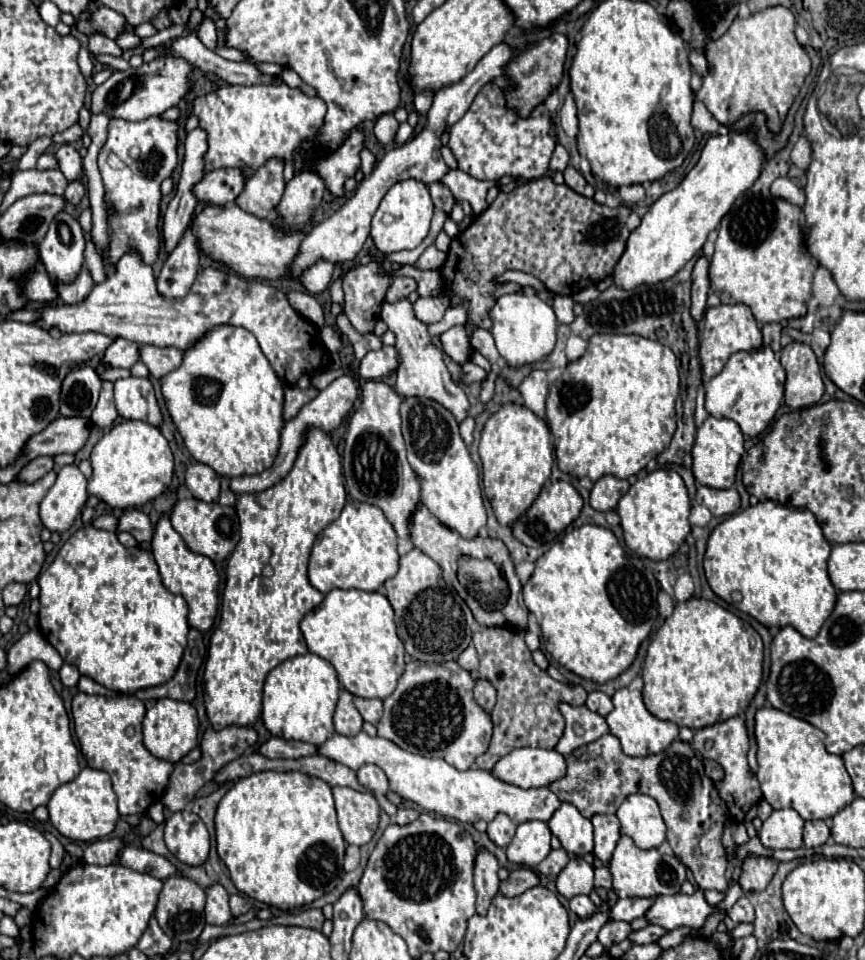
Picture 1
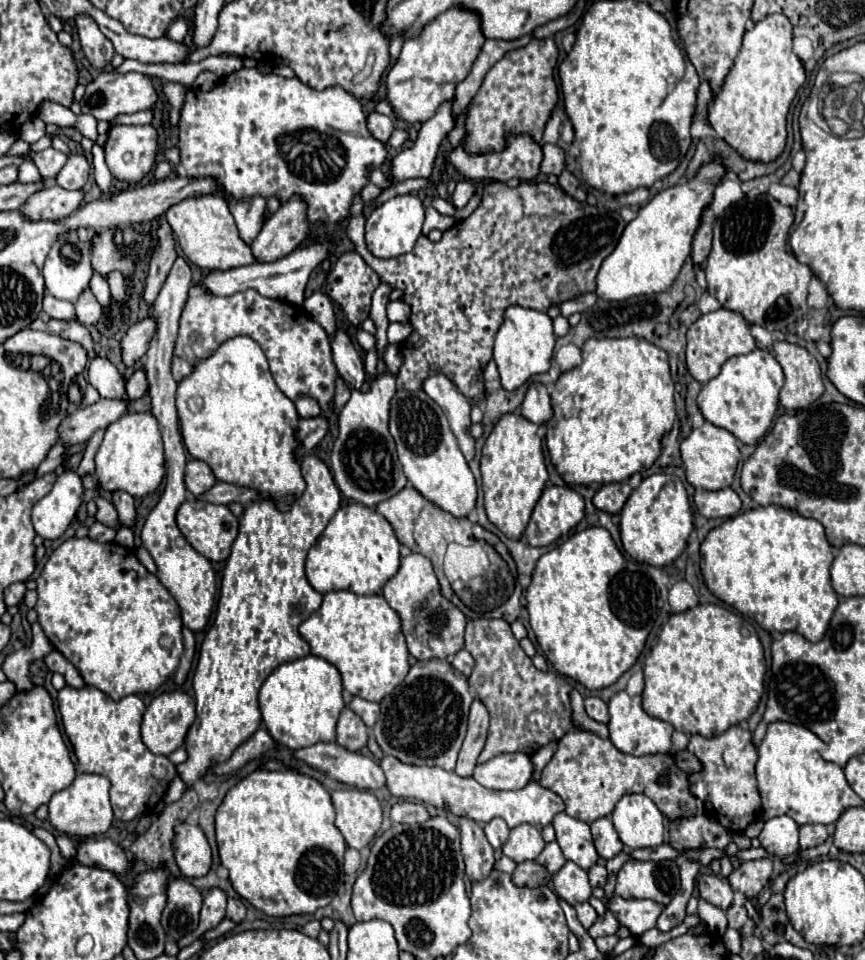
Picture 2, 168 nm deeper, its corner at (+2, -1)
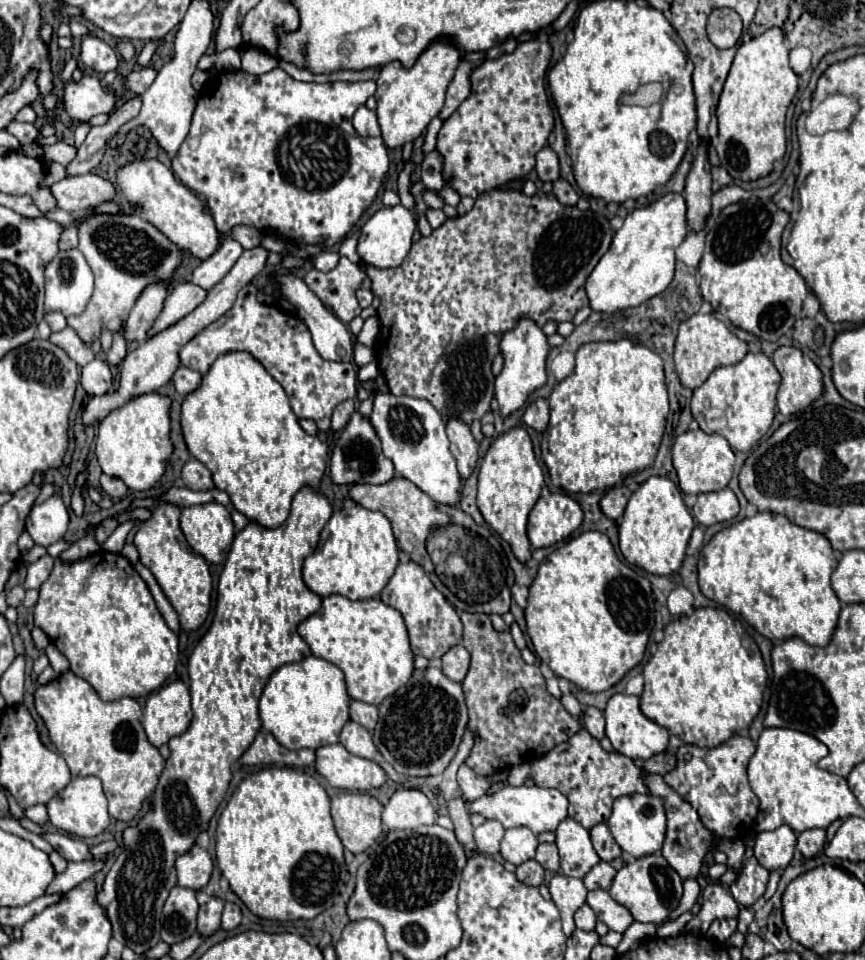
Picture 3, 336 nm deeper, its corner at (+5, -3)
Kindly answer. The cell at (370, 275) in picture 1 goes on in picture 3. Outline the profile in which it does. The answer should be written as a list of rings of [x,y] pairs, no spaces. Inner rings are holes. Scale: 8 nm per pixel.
[[[342,256],[338,266],[330,272],[320,272],[316,268],[310,270],[304,282],[322,300],[324,306],[332,306],[334,314],[342,322],[350,322],[362,312],[356,300],[356,290],[371,289],[371,281],[364,274],[364,270],[360,270],[346,256]]]

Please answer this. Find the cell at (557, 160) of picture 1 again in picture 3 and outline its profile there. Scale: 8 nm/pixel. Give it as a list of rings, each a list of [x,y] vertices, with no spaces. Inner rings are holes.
[[[544,146],[538,154],[536,154],[536,174],[542,182],[550,180],[554,182],[560,176],[560,166],[558,166],[558,156],[552,148]]]

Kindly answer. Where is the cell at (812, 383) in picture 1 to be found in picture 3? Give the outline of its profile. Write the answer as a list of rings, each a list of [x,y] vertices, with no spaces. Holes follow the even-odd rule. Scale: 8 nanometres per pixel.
[[[780,346],[772,354],[772,362],[782,376],[778,390],[778,410],[784,416],[804,410],[822,394],[822,372],[798,348]]]

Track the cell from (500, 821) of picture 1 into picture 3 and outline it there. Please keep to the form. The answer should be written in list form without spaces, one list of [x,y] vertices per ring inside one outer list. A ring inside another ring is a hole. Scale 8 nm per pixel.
[[[486,820],[482,826],[474,830],[474,838],[482,854],[496,854],[500,850],[500,842],[504,836],[504,826],[498,820]]]

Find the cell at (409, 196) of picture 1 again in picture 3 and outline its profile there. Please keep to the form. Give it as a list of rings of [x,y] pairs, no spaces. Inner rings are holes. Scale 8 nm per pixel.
[[[402,204],[390,206],[390,208],[380,208],[378,212],[374,212],[368,218],[368,222],[360,230],[358,254],[360,254],[360,258],[366,264],[372,264],[376,268],[392,268],[392,266],[398,266],[398,264],[402,264],[404,256],[410,252],[414,230],[416,230],[416,218]]]

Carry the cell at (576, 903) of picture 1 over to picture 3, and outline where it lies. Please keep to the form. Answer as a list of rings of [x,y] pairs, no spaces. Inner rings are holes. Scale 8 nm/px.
[[[584,904],[582,908],[576,910],[574,920],[576,920],[576,928],[580,928],[580,930],[594,930],[594,926],[596,926],[596,914],[588,904]]]

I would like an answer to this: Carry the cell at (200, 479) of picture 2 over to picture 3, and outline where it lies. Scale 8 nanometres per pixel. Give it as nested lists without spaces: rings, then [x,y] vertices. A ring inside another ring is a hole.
[[[188,460],[182,468],[182,482],[190,488],[190,490],[212,490],[214,482],[210,476],[210,470],[198,462],[198,460]]]

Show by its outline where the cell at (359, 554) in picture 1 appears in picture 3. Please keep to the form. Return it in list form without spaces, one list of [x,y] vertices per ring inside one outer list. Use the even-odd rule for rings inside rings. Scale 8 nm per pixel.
[[[362,506],[334,512],[320,534],[320,546],[304,560],[302,576],[318,596],[342,594],[350,600],[378,598],[398,566],[398,546],[388,518]]]

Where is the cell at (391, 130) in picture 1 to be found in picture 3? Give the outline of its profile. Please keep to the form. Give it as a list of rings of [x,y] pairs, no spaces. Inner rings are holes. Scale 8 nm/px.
[[[360,106],[354,114],[354,120],[352,120],[356,132],[360,136],[380,136],[380,124],[378,124],[378,118],[376,118],[376,112],[368,110],[366,106]]]

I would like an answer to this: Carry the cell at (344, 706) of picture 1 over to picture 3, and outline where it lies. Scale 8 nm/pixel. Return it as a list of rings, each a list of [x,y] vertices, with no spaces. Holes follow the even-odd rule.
[[[346,722],[344,728],[342,728],[342,734],[340,734],[340,744],[354,756],[360,756],[360,758],[376,758],[378,756],[378,750],[372,742],[372,734],[356,724],[356,722]]]

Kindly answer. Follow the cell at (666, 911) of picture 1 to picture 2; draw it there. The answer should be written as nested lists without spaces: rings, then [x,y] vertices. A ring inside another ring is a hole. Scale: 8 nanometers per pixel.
[[[597,887],[593,889],[593,896],[603,900],[605,906],[617,916],[617,922],[625,928],[629,928],[631,934],[639,936],[655,926],[659,914],[665,906],[653,902],[653,900],[623,900],[621,896],[605,898],[605,890]]]

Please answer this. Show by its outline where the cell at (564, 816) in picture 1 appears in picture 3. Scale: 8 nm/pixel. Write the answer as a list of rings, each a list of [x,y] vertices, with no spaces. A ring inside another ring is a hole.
[[[566,818],[558,824],[554,834],[560,852],[560,870],[566,876],[584,878],[586,872],[600,862],[600,856],[592,848],[590,832],[580,822]]]

